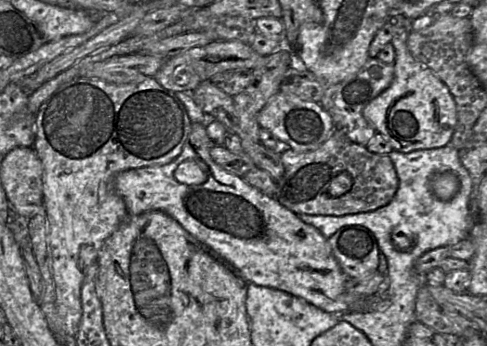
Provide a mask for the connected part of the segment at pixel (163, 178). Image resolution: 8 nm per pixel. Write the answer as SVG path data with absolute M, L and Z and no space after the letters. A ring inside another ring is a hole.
M191 123L190 132L187 140L182 148L181 153L170 163L159 166L142 167L136 169L129 169L118 173L114 179L114 188L116 192L123 198L128 216L135 216L142 214L147 211L158 210L166 213L167 215L174 218L179 224L192 236L198 239L200 242L204 243L212 249L214 253L220 255L221 257L227 259L231 262L238 272L249 282L258 286L269 287L284 291L291 295L300 297L313 304L314 306L328 312L335 314L343 314L345 312L359 311L359 310L369 310L371 305L375 303L375 300L371 298L359 298L351 296L346 292L345 284L347 282L347 277L343 273L338 261L334 257L331 247L328 243L328 238L322 235L322 233L312 225L306 224L299 216L283 205L281 205L276 199L268 196L258 190L257 188L250 186L244 181L244 179L238 175L232 174L224 170L221 166L216 164L210 155L210 150L213 145L219 145L213 142L206 131L206 126L201 123ZM184 161L194 161L199 167L207 174L207 180L199 185L187 185L178 182L174 177L175 169Z

